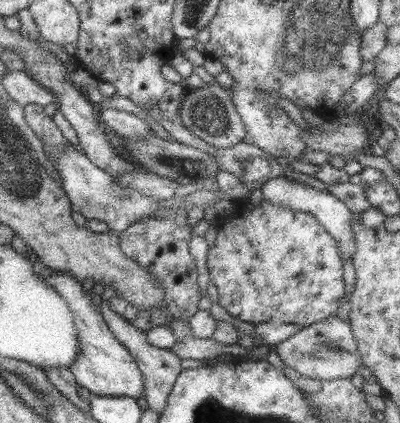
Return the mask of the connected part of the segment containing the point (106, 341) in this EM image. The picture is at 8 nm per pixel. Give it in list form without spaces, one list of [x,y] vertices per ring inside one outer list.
[[[53,271],[47,278],[43,278],[47,285],[51,285],[57,295],[67,303],[69,315],[73,319],[74,328],[80,343],[80,352],[76,360],[68,367],[80,387],[86,388],[91,396],[99,397],[128,397],[138,399],[144,396],[144,384],[141,372],[133,361],[132,354],[111,335],[110,330],[98,310],[91,302],[91,297],[82,290],[81,282],[75,280],[71,274]]]

